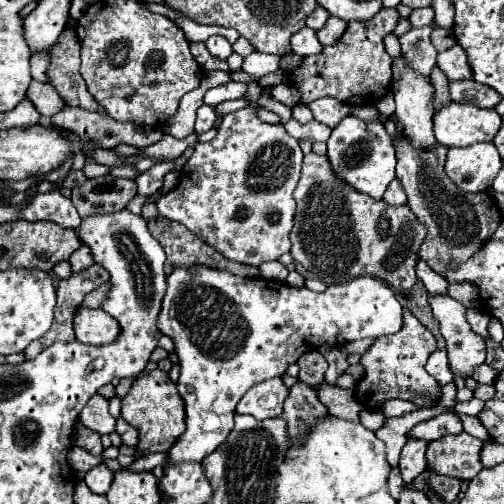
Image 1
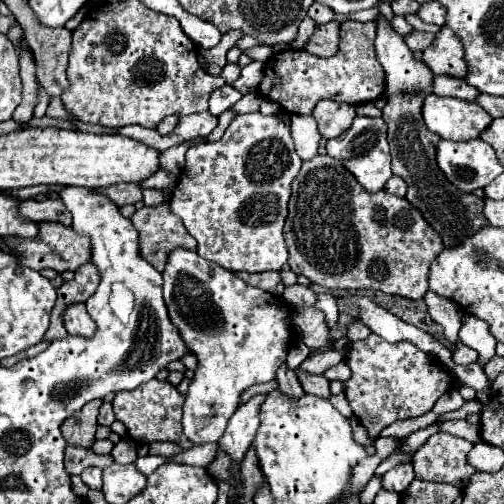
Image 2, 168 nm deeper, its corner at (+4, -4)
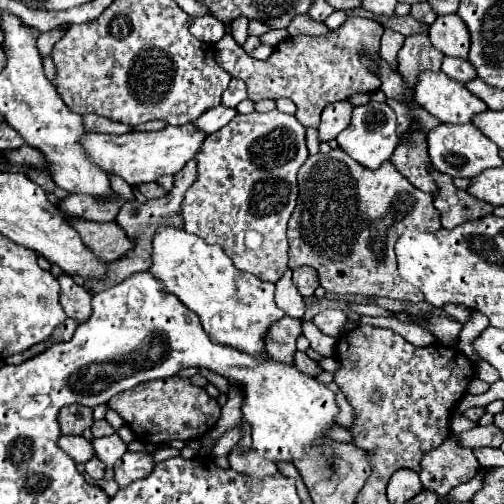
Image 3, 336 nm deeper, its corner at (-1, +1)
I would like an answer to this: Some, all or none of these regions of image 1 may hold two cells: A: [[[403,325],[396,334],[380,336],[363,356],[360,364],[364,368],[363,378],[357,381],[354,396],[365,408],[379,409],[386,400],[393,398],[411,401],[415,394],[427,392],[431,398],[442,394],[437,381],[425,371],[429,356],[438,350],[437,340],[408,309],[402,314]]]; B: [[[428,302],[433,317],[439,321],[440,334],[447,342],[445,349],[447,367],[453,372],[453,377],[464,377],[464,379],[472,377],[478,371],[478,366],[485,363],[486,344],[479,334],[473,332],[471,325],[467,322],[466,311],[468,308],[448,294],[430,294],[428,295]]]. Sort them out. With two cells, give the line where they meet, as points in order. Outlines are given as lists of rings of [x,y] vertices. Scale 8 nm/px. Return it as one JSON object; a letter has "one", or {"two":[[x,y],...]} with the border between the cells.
{"A":"one","B":"one"}

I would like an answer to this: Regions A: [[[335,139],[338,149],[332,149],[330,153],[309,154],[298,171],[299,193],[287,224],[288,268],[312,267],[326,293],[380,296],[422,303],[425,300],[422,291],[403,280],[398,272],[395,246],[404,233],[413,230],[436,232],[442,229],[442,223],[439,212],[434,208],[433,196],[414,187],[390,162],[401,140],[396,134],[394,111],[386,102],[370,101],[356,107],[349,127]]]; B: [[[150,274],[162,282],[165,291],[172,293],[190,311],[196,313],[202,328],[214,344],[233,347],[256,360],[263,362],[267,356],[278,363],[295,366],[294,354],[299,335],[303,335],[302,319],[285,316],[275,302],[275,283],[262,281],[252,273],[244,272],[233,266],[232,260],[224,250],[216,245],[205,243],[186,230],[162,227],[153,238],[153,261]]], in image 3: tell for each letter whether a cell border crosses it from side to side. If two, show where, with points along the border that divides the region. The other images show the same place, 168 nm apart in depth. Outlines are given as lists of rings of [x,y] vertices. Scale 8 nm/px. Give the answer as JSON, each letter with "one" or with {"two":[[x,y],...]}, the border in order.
{"A":{"two":[[338,148],[347,152],[362,166],[371,170],[383,162],[389,161]]},"B":{"two":[[284,317],[276,320],[267,330],[264,339],[267,355]]}}

